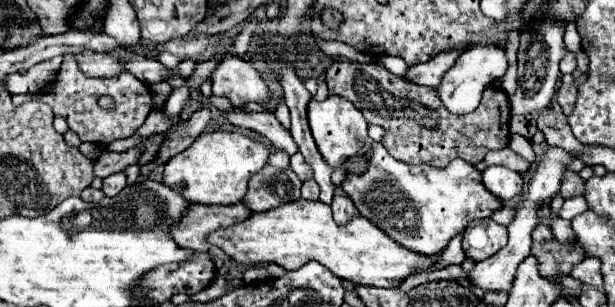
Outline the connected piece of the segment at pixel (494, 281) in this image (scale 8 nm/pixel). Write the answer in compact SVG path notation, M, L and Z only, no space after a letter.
M549 147L543 157L539 159L535 171L531 173L531 179L527 183L527 189L521 193L521 201L517 201L513 205L515 209L515 217L511 219L511 223L507 225L507 231L509 231L509 243L499 249L495 255L491 255L489 259L485 261L479 261L473 271L471 271L471 283L479 285L481 289L485 291L507 291L511 289L511 281L515 277L515 269L519 265L519 261L523 261L523 257L527 257L531 253L531 233L533 229L541 223L539 221L539 209L545 201L551 201L559 189L561 189L561 181L563 181L563 175L567 171L567 165L575 159L577 155L561 149L561 147Z

